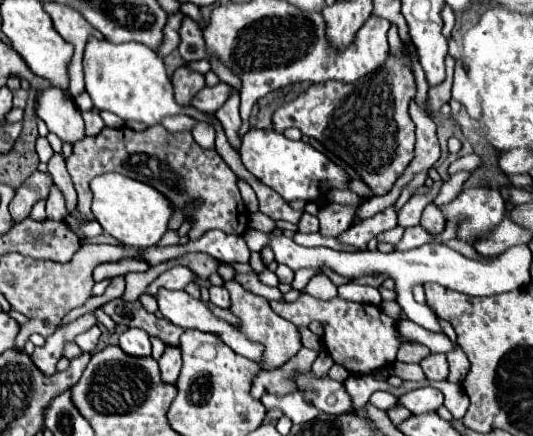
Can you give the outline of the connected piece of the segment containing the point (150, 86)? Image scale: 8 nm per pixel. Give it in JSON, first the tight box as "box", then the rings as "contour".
{"box":[85,39,210,125],"contour":[[[107,39],[87,41],[85,57],[85,89],[89,91],[95,107],[99,111],[111,111],[123,121],[139,121],[145,125],[159,125],[165,117],[185,114],[199,122],[210,123],[209,117],[193,107],[181,107],[173,97],[173,85],[165,71],[163,61],[155,51],[141,43],[121,43],[115,45]]]}

